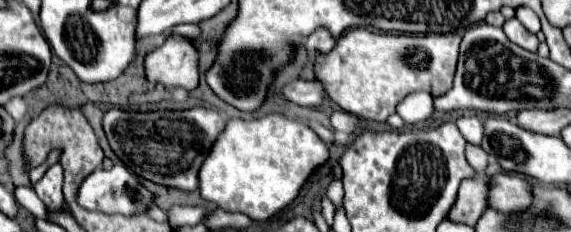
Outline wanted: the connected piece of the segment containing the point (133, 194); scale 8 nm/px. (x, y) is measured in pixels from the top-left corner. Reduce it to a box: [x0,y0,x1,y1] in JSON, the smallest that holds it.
[77,164,153,216]

